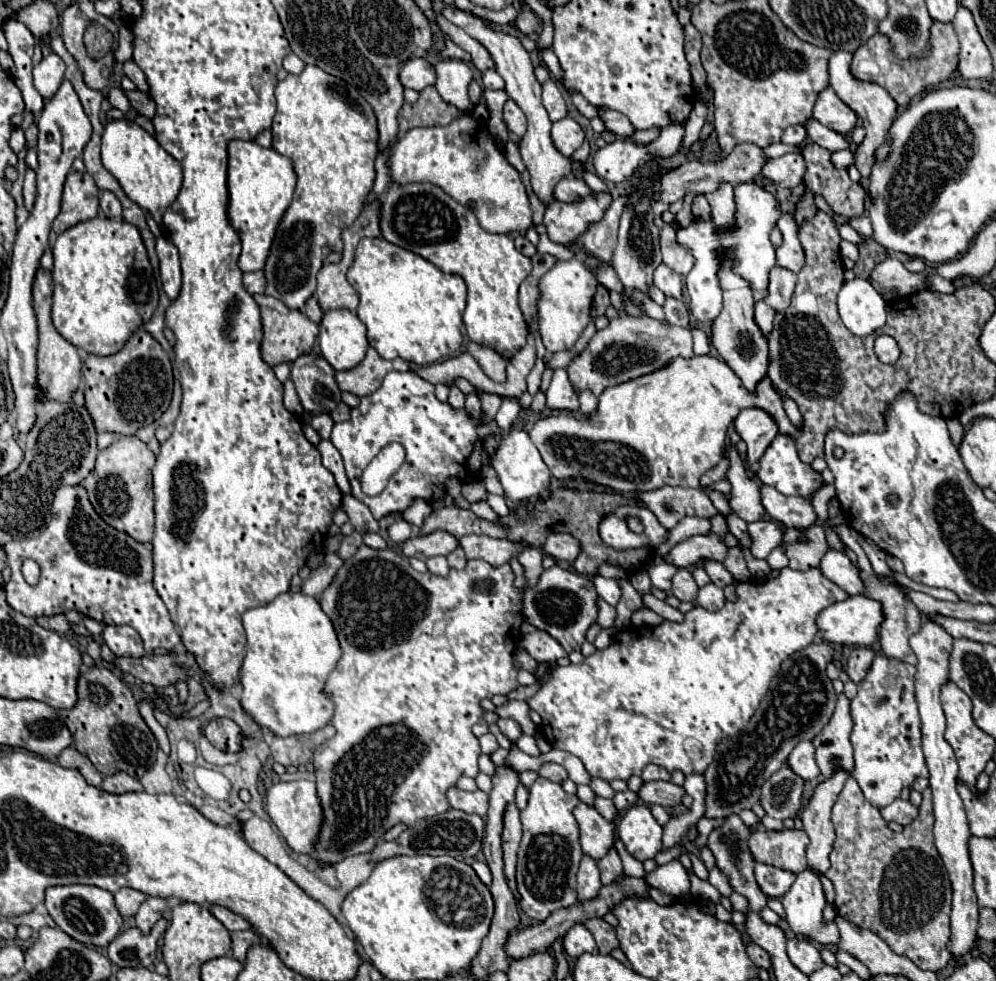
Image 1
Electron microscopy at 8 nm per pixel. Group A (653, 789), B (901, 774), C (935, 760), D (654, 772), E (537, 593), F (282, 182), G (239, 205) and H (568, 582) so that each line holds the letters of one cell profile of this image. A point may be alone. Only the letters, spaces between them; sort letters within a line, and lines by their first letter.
A
B
C
D
E H
F G

